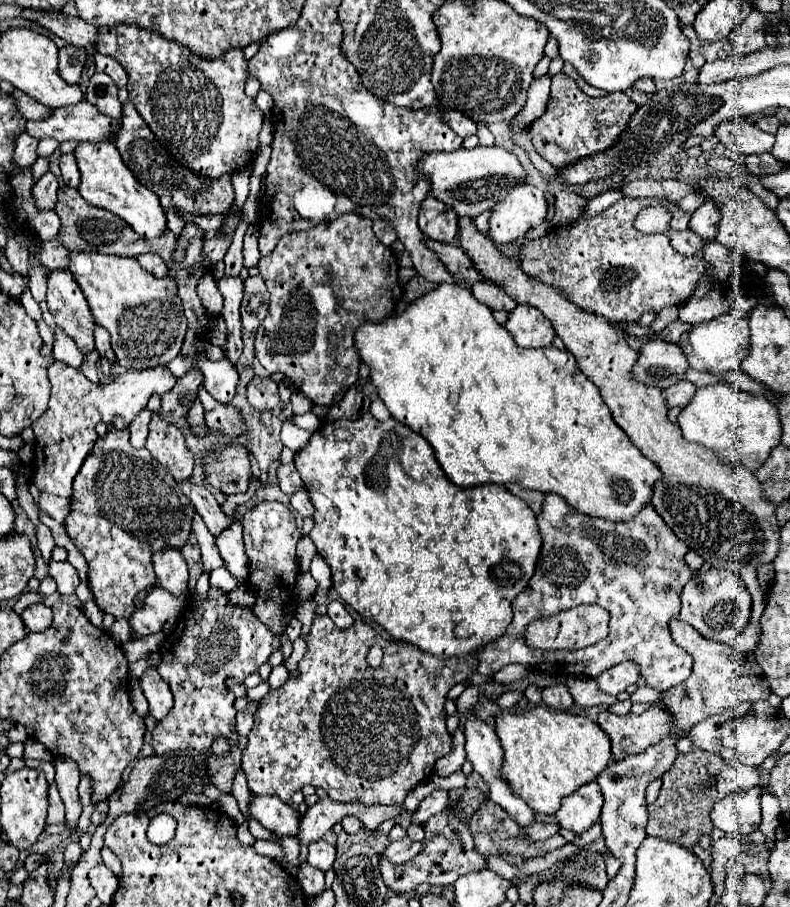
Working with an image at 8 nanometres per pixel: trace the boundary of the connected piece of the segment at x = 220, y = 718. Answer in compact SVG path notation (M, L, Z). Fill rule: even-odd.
M210 589L206 599L192 597L186 613L182 613L182 617L176 621L174 631L160 645L162 663L158 673L172 689L174 707L164 721L158 721L156 729L152 731L156 755L192 747L198 753L204 753L208 761L208 773L212 773L212 785L224 793L232 793L232 781L240 769L242 751L236 747L236 697L230 685L244 683L244 679L258 671L258 667L268 661L278 647L280 637L264 627L250 607L230 605L226 593ZM220 735L230 741L230 755L222 759L210 753L212 739Z

